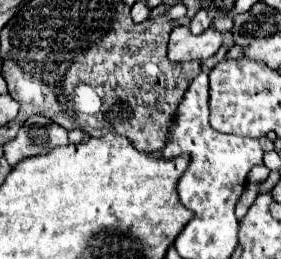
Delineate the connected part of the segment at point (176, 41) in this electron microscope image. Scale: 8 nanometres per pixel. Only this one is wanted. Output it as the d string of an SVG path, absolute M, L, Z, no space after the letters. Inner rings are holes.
M177 26L171 32L169 40L169 50L167 58L171 62L187 62L187 60L205 60L213 56L221 46L221 34L213 28L201 32L201 34L191 34L187 26Z

